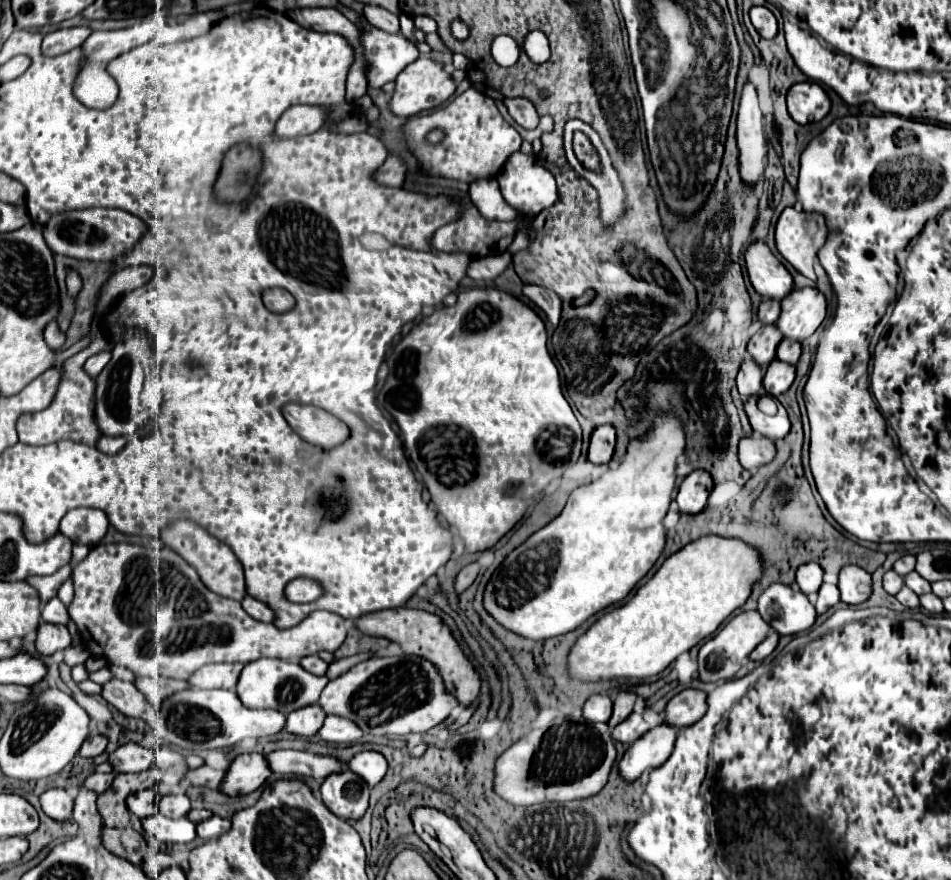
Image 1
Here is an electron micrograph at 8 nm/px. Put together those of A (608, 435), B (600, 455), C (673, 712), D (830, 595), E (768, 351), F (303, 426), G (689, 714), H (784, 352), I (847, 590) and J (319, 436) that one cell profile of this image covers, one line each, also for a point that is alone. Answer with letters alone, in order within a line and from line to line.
A B
C G
D
E
F J
H
I

